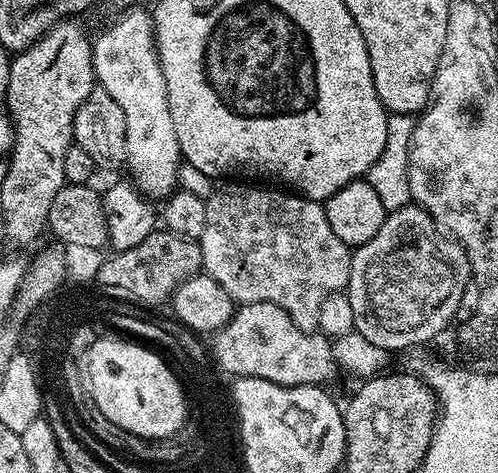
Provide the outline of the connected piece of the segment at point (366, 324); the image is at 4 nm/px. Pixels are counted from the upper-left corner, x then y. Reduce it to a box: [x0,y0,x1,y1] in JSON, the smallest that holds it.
[346,203,472,354]

